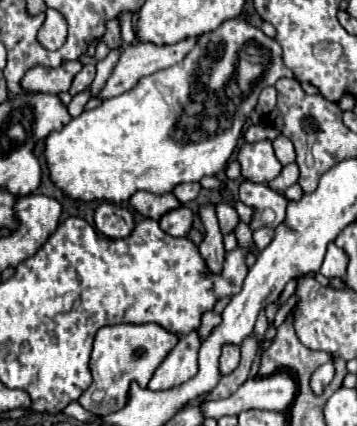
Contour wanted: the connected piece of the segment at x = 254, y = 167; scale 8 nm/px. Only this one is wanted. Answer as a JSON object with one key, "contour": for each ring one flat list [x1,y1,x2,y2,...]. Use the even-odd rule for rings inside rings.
{"contour":[[270,139,242,145,238,161,242,165,242,177,254,183,268,183,282,171,282,163,276,159]]}

